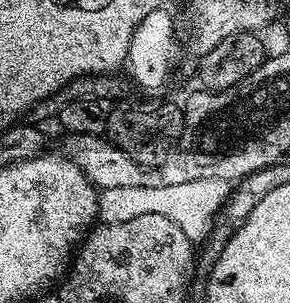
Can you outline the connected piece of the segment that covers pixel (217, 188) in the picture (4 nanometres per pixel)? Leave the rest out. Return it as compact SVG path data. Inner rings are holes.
M198 178L187 180L179 186L114 186L99 193L96 210L100 224L130 222L138 214L162 214L170 218L186 238L193 242L202 242L210 234L214 218L220 207L226 202L234 187L233 181L226 178Z

